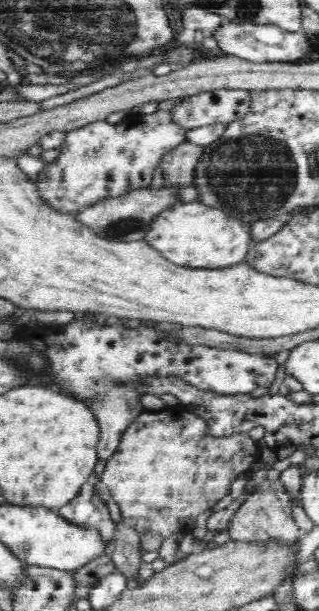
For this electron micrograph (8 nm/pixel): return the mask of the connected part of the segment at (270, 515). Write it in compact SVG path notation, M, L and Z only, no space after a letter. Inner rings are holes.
M264 479L255 489L249 491L248 498L231 517L226 530L231 531L231 537L234 540L268 540L269 537L294 540L301 532L293 519L290 502L291 498L282 481Z

